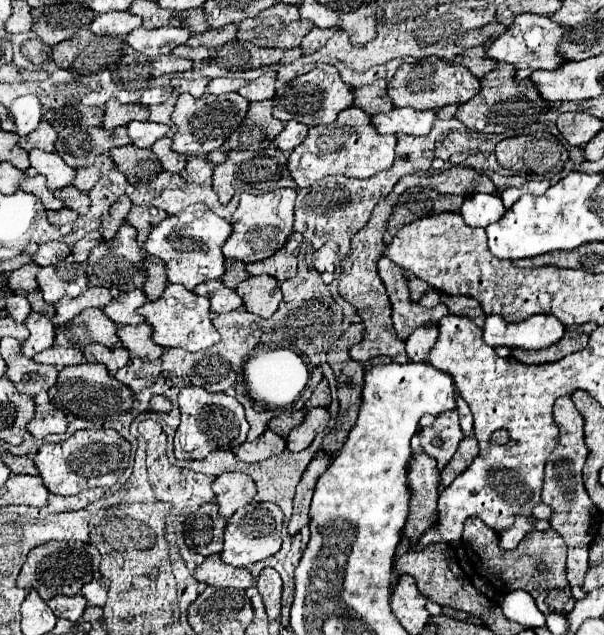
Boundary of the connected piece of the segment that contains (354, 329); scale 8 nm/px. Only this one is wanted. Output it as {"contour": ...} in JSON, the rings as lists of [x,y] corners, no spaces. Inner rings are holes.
{"contour":[[[356,322],[352,324],[342,336],[340,340],[328,350],[328,364],[330,368],[334,370],[336,374],[336,382],[338,382],[338,400],[340,400],[340,414],[338,414],[338,422],[340,426],[336,426],[326,438],[324,438],[324,444],[322,448],[330,454],[334,454],[336,450],[342,448],[346,436],[350,434],[350,430],[354,428],[354,422],[356,422],[356,416],[358,416],[358,408],[360,408],[360,396],[362,396],[362,388],[364,388],[364,370],[358,362],[354,362],[350,356],[348,356],[348,350],[358,344],[358,340],[364,338],[364,324],[362,322]]]}

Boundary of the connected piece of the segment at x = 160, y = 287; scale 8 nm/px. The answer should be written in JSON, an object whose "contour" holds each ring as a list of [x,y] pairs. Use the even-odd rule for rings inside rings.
{"contour":[[[148,256],[144,266],[148,270],[148,280],[144,284],[144,292],[146,292],[148,300],[158,300],[162,296],[162,292],[164,292],[164,286],[168,284],[164,262],[160,258],[156,258],[156,256]]]}

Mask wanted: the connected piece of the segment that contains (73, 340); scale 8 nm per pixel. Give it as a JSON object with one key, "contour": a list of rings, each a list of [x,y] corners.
{"contour":[[[88,308],[56,330],[56,344],[84,350],[84,346],[98,342],[112,348],[120,344],[116,328],[120,326],[112,324],[112,320],[104,316],[102,308]]]}

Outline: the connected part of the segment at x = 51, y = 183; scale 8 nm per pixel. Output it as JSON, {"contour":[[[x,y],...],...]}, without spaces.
{"contour":[[[32,150],[30,152],[30,166],[36,168],[38,174],[48,178],[46,186],[50,190],[70,186],[72,180],[76,178],[76,168],[64,164],[64,160],[60,160],[60,156],[56,156],[56,152]]]}

